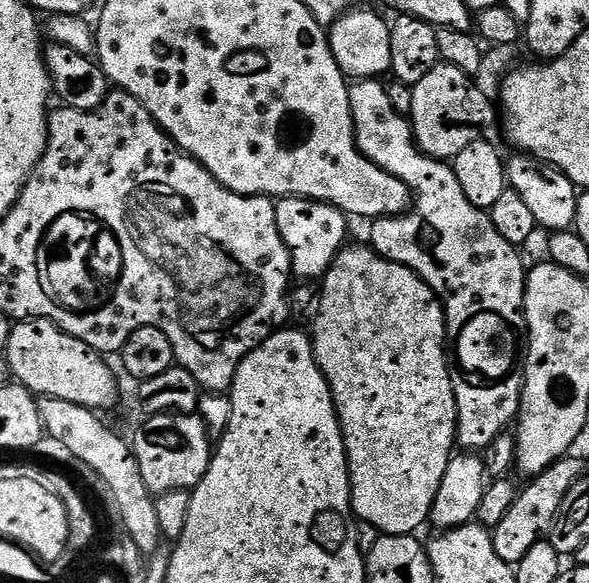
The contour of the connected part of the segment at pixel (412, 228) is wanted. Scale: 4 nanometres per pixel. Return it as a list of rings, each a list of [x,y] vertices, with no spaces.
[[[358,81],[350,87],[350,112],[354,118],[354,141],[359,151],[366,155],[380,169],[384,169],[392,177],[396,177],[400,181],[404,181],[404,185],[408,185],[408,189],[413,193],[413,208],[406,212],[404,222],[406,222],[406,231],[374,231],[370,235],[369,242],[372,244],[373,250],[379,255],[383,255],[385,259],[392,263],[399,263],[408,269],[412,269],[426,282],[437,295],[438,300],[442,303],[442,309],[446,313],[446,345],[448,348],[448,362],[450,365],[450,380],[452,381],[452,389],[456,397],[456,413],[458,414],[458,437],[456,440],[459,448],[465,449],[470,453],[481,452],[492,442],[496,436],[503,434],[507,430],[506,427],[515,422],[518,406],[522,404],[522,369],[524,366],[524,340],[526,334],[526,276],[528,274],[527,264],[522,264],[522,259],[518,256],[519,248],[513,243],[504,241],[504,237],[500,237],[500,233],[496,233],[496,225],[492,225],[489,214],[481,211],[476,205],[472,205],[472,201],[468,201],[468,197],[464,197],[464,189],[460,189],[460,181],[456,181],[456,173],[453,166],[449,162],[441,159],[432,159],[428,155],[423,155],[418,149],[418,144],[414,142],[414,128],[410,126],[410,120],[407,116],[396,113],[396,109],[392,109],[392,101],[388,97],[386,87],[378,81]]]

